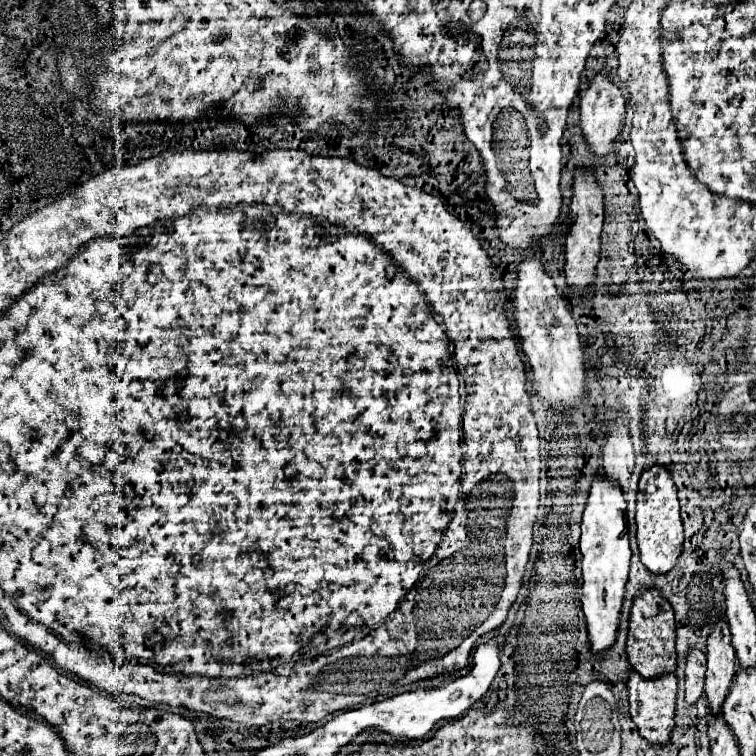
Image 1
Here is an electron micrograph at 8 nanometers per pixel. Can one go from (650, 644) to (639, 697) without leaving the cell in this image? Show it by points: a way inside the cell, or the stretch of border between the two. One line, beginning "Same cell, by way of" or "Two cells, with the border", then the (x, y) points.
Two cells, with the border (631, 669), (636, 670), (644, 678), (656, 678), (656, 676), (670, 672), (676, 673)

